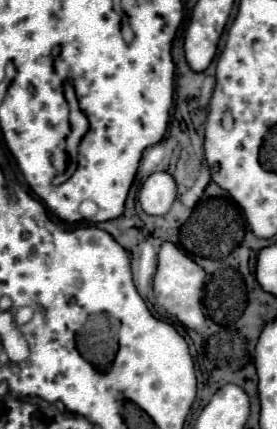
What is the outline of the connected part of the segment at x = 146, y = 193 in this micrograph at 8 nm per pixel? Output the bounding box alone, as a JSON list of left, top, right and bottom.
[139,172,177,216]

